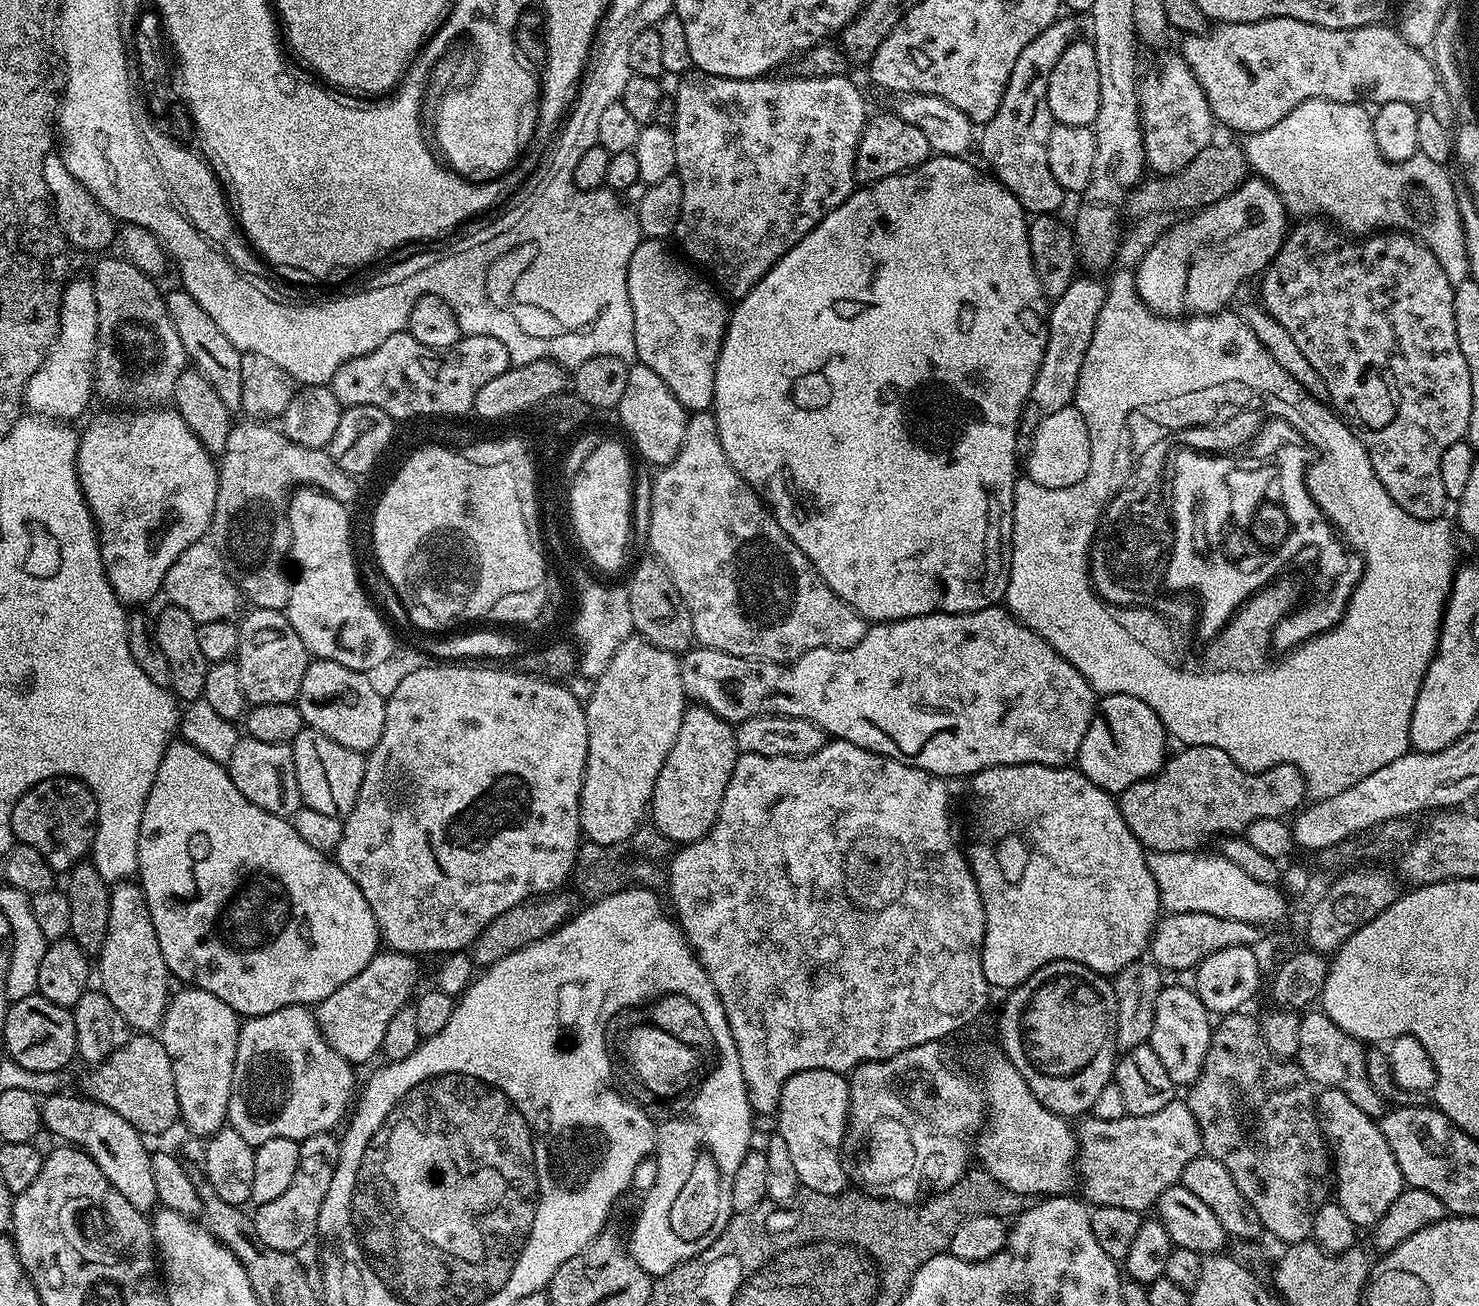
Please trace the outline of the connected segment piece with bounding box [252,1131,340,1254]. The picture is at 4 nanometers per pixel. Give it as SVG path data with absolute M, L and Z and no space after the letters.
M331 1131L319 1132L303 1140L294 1182L290 1182L290 1187L281 1196L255 1209L252 1221L254 1226L258 1226L258 1235L262 1242L266 1242L270 1250L296 1254L311 1236L313 1239L317 1235L318 1214L322 1214L322 1198L326 1198L330 1191L330 1182L334 1178L334 1170L340 1157L340 1140L332 1135Z

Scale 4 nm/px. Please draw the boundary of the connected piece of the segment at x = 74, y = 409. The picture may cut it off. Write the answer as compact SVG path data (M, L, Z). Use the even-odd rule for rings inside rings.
M69 279L60 303L60 331L42 366L30 378L24 391L24 403L33 413L48 418L76 422L94 400L94 361L98 339L98 306L91 279Z

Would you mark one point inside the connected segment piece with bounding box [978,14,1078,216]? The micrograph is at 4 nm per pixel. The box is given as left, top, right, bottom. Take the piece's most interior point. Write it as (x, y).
(1013, 143)

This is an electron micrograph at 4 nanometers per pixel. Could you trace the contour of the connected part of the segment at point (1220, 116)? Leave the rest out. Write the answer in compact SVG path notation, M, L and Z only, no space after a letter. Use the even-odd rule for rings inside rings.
M1266 18L1262 22L1217 24L1209 27L1206 34L1185 35L1181 39L1184 41L1181 42L1178 52L1190 66L1194 78L1198 78L1198 86L1202 86L1202 90L1206 94L1213 117L1219 123L1221 120L1226 127L1233 128L1236 132L1251 134L1262 130L1270 130L1270 126L1282 122L1282 118L1286 118L1286 114L1290 114L1290 110L1302 106L1302 102L1307 100L1329 100L1330 102L1362 104L1365 106L1379 106L1386 102L1410 102L1417 106L1427 105L1428 99L1438 86L1438 77L1435 68L1432 66L1431 59L1421 49L1408 44L1406 38L1401 36L1395 27L1384 27L1383 23L1378 23L1362 26L1361 28L1323 28L1322 26L1314 26L1310 22L1298 22L1298 18Z

